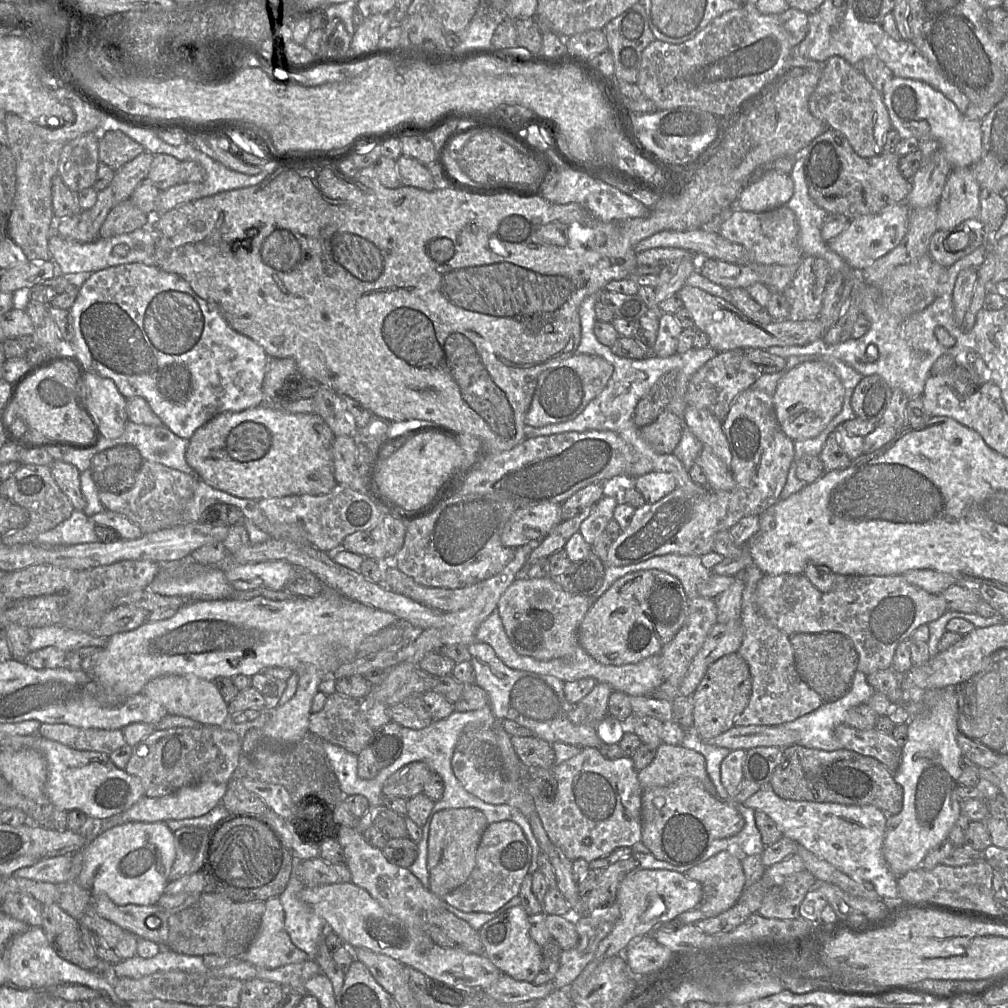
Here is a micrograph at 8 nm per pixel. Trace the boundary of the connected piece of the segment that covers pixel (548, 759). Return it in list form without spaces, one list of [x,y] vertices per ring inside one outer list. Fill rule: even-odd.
[[[511,736],[511,744],[521,762],[528,767],[552,768],[555,765],[551,744],[536,736]]]

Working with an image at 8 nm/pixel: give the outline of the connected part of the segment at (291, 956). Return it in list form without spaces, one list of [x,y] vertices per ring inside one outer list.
[[[271,898],[264,903],[258,932],[240,959],[253,964],[257,969],[275,969],[308,960],[308,955],[293,945],[285,930],[280,899]]]

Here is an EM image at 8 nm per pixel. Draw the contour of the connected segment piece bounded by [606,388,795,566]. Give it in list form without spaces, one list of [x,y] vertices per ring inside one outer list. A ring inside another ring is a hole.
[[[749,388],[741,392],[732,402],[730,411],[723,421],[723,429],[732,454],[730,471],[736,486],[732,491],[709,490],[705,495],[689,495],[676,487],[659,501],[635,509],[628,527],[613,540],[606,566],[625,566],[665,554],[698,555],[713,551],[714,539],[719,531],[728,530],[743,517],[760,516],[780,500],[786,484],[789,468],[794,459],[794,441],[784,434],[776,419],[773,399],[760,389]]]

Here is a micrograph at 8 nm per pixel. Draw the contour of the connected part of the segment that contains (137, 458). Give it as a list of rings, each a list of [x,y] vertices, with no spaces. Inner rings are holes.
[[[129,444],[105,449],[92,458],[92,479],[99,490],[125,492],[134,485],[143,461],[139,450]]]

